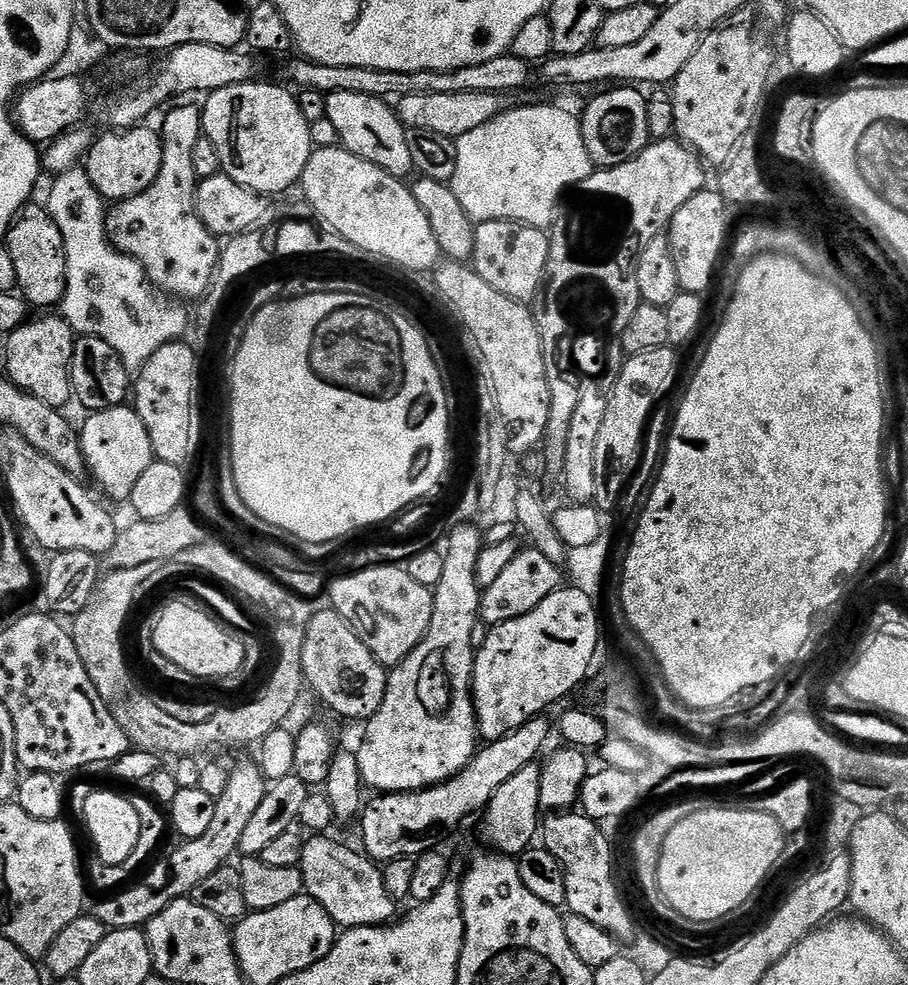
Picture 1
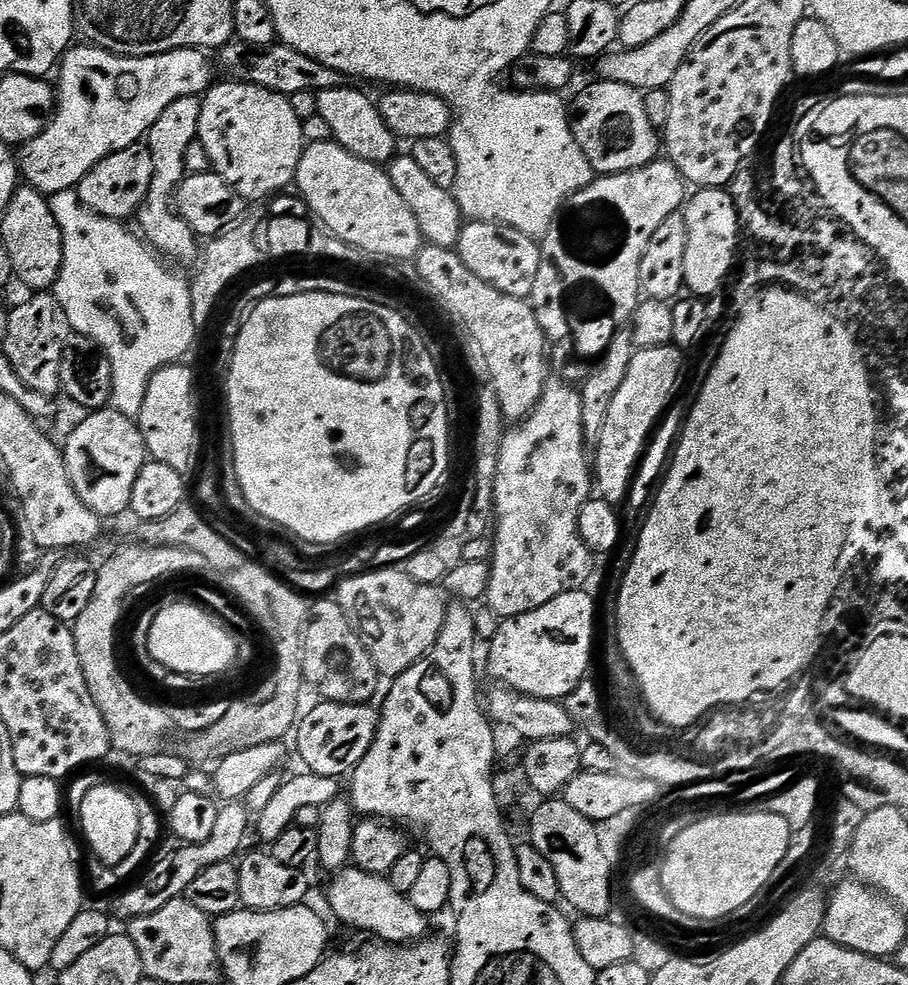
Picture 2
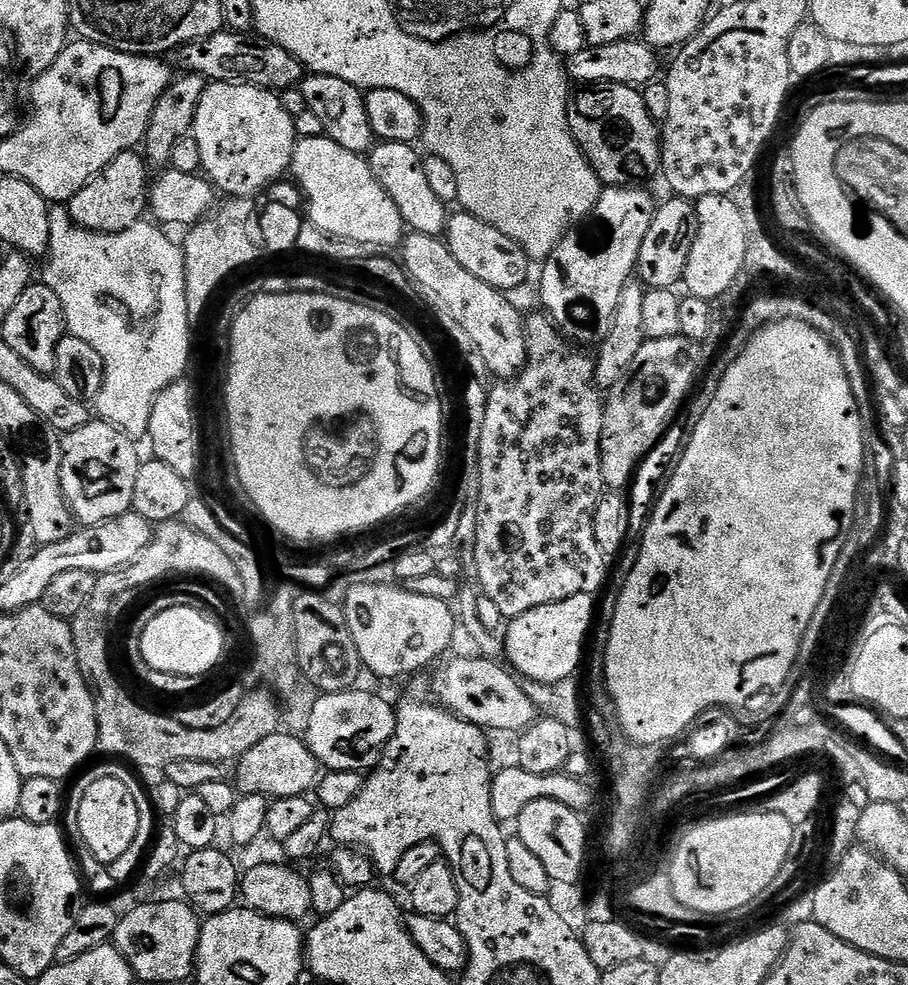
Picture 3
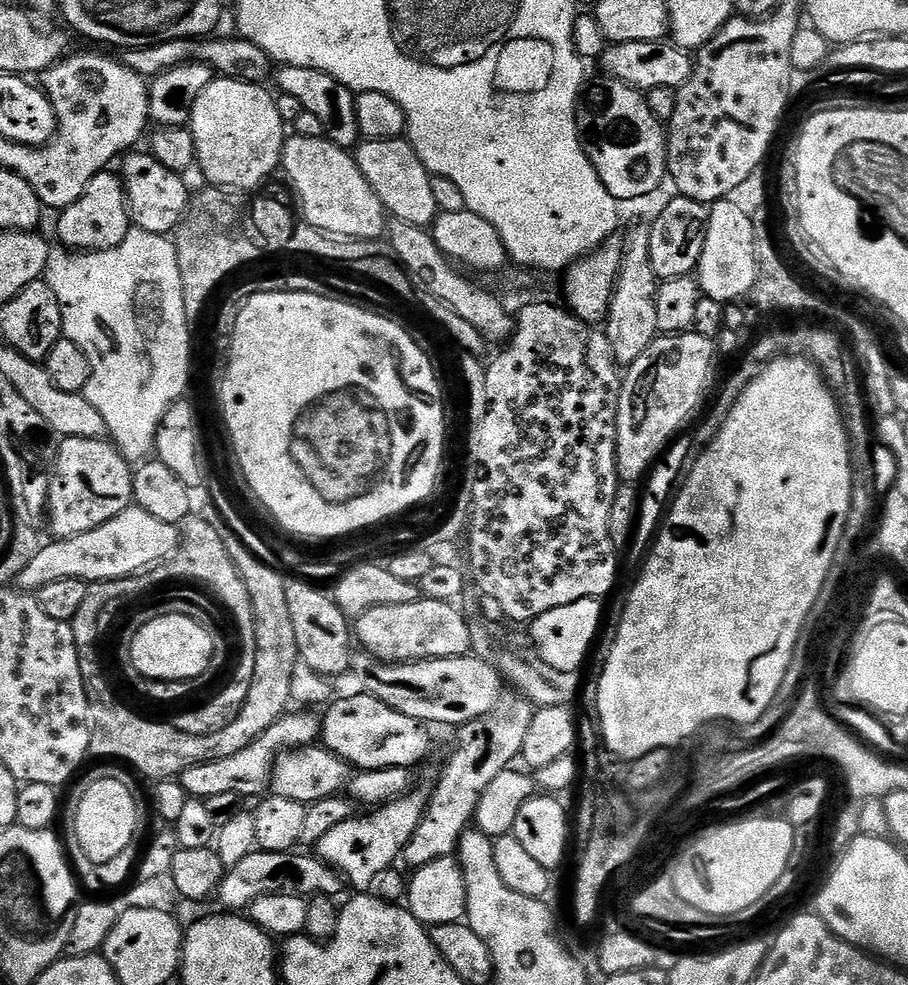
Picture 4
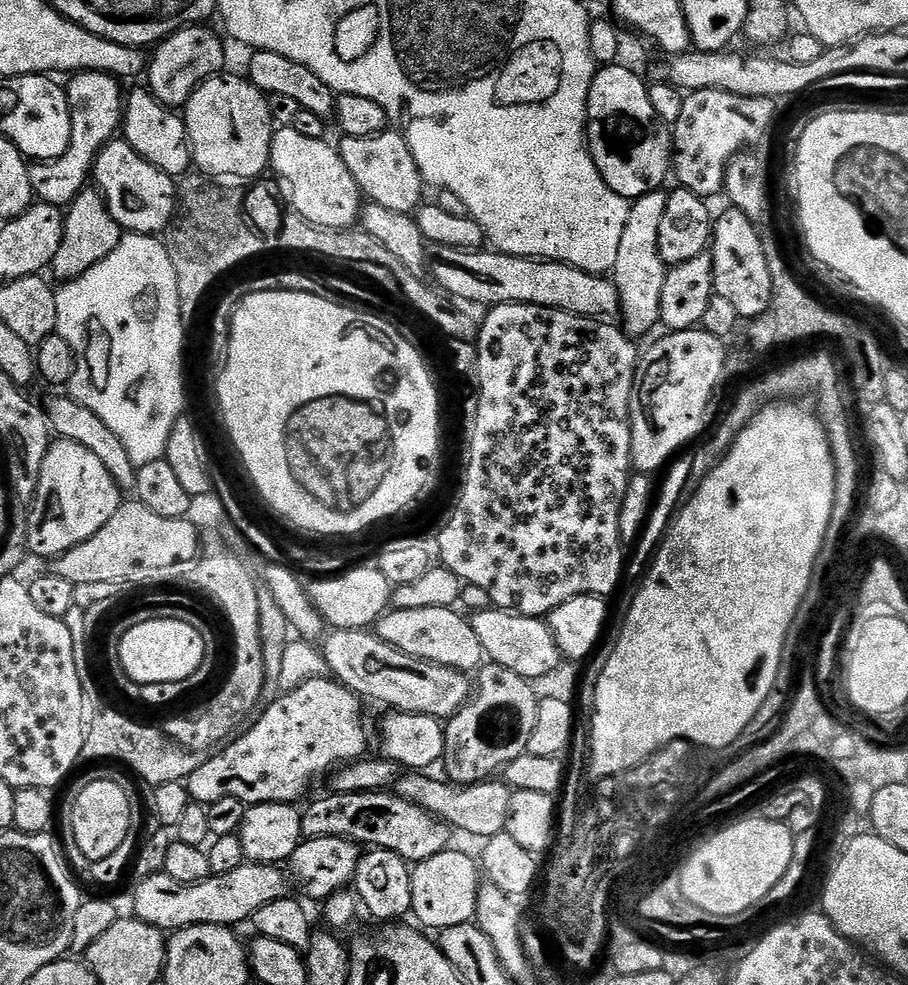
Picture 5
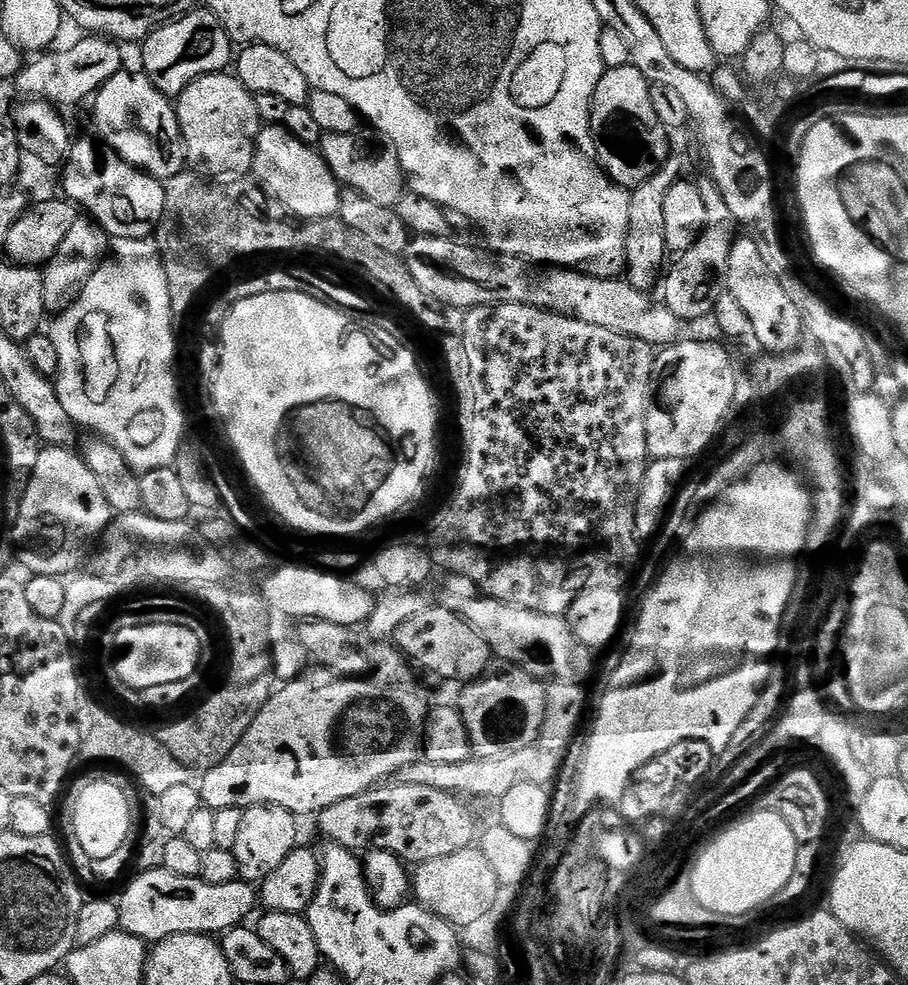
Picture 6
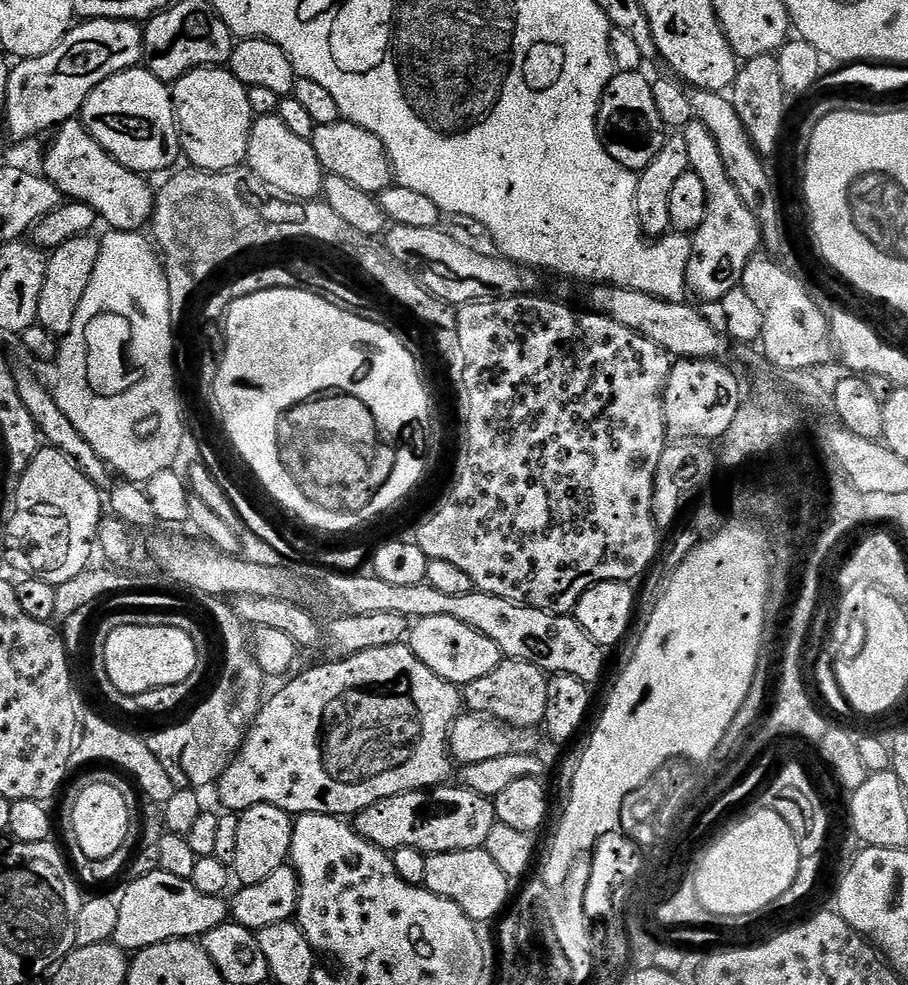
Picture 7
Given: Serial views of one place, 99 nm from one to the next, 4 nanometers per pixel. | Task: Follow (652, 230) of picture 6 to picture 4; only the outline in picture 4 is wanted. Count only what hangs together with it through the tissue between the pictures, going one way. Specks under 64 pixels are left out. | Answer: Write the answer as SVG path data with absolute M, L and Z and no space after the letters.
M636 228L628 237L623 237L624 253L620 272L616 275L616 289L602 327L610 342L612 357L617 365L627 366L638 362L658 335L658 313L656 311L656 290L658 281L654 266L650 266L650 238L648 228Z

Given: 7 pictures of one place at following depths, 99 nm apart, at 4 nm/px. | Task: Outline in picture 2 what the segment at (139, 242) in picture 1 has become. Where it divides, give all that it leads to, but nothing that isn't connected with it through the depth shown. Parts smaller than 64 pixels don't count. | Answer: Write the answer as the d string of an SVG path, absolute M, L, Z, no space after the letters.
M201 97L178 98L178 102L166 106L162 118L158 118L158 122L154 122L154 126L146 137L148 149L154 158L154 178L144 205L140 207L138 213L141 228L139 231L142 233L143 239L164 258L173 256L176 260L188 260L196 252L198 237L192 231L192 227L176 211L174 197L177 186L183 182L186 175L184 170L186 150L190 150L190 142L198 139L200 134L201 114Z

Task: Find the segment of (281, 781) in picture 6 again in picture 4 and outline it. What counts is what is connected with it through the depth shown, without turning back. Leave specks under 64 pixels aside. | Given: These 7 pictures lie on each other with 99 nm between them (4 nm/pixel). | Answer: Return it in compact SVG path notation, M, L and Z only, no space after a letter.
M292 710L283 715L280 720L274 722L268 730L266 730L252 745L246 746L244 750L233 754L228 758L222 758L221 761L210 761L205 764L192 765L179 776L179 782L189 797L199 798L203 801L208 800L214 794L230 794L231 792L238 797L247 798L247 796L259 797L261 793L269 787L272 778L273 764L276 757L281 752L286 752L289 749L303 749L308 745L315 745L322 736L322 720L319 715L315 716L315 711L312 710Z

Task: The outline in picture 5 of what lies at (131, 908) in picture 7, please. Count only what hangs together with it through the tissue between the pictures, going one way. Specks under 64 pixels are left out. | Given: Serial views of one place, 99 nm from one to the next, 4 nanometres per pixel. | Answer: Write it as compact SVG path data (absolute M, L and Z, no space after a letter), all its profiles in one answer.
M246 862L238 866L238 870L230 870L230 874L218 874L211 876L206 882L197 884L183 884L174 882L174 878L163 874L152 876L149 880L144 880L136 888L136 897L132 900L132 908L135 919L146 922L150 926L160 929L165 934L177 932L179 928L189 928L190 926L222 926L232 928L243 922L251 921L252 915L262 906L267 906L269 902L278 902L283 896L289 895L290 876L283 867L274 864L253 864Z

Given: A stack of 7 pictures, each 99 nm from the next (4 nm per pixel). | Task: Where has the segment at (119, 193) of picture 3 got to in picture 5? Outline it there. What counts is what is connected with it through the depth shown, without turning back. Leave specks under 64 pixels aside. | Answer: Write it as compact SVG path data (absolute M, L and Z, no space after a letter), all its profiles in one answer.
M85 187L72 199L64 212L64 233L62 234L62 246L58 246L58 254L54 254L50 265L50 272L57 276L57 281L67 282L86 274L90 266L102 262L114 246L118 246L122 229L118 222L110 214L104 197L95 187Z

